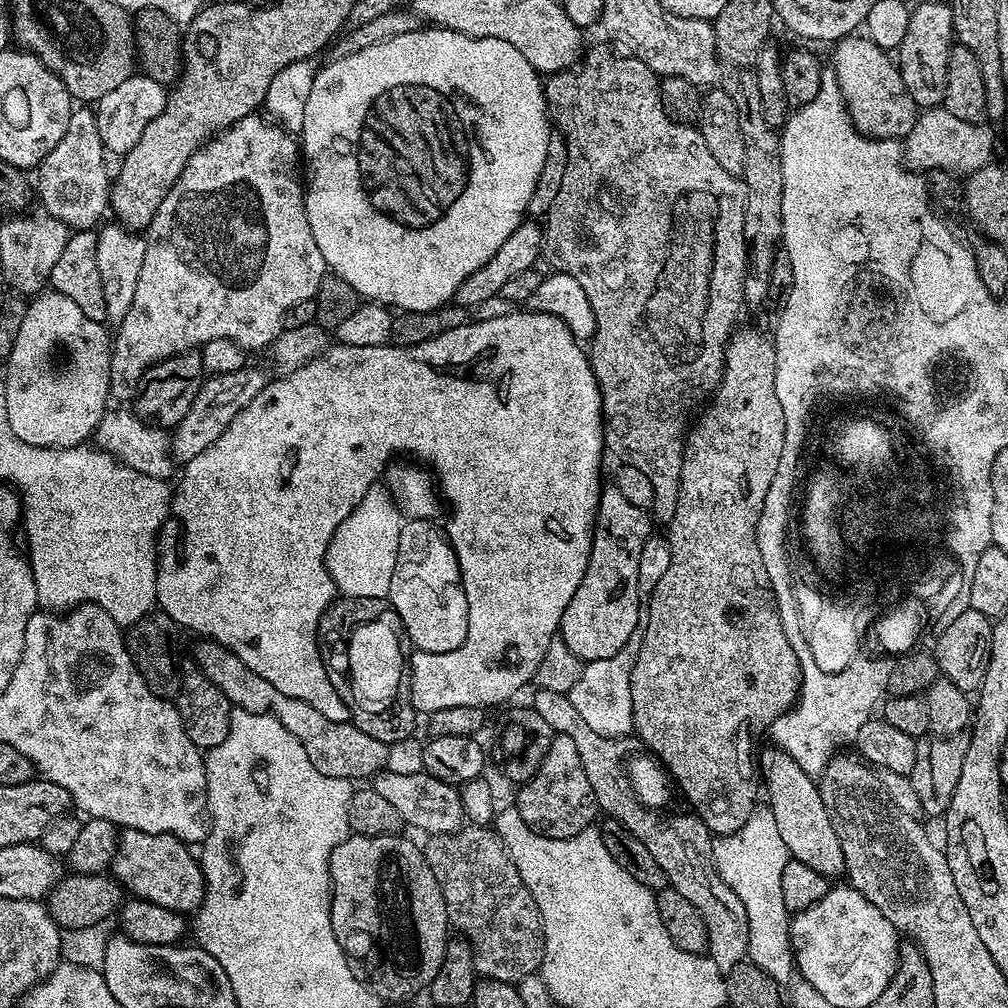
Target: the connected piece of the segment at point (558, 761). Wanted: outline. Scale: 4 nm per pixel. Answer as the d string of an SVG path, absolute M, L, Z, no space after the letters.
M553 735L550 750L546 750L546 758L542 758L542 766L524 784L519 785L520 792L514 800L518 814L522 814L522 822L530 826L539 836L548 836L552 840L565 840L577 836L582 830L593 827L595 816L598 816L594 790L590 790L590 781L586 778L586 770L582 770L582 758L578 758L578 749L574 741L565 736Z

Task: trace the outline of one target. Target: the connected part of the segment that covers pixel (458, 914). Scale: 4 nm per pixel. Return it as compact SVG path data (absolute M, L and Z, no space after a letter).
M465 826L429 840L424 857L438 878L449 925L472 947L477 973L485 980L515 985L522 978L537 975L544 957L544 923L538 902L522 882L500 835L488 826Z

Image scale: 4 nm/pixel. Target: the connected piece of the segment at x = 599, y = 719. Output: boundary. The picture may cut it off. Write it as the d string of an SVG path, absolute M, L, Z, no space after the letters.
M643 627L636 628L634 634L630 634L630 642L626 642L626 646L622 646L614 658L587 661L582 670L582 678L578 678L578 683L566 693L570 702L574 702L574 710L578 710L578 715L586 721L590 730L594 730L594 734L624 738L633 731L631 671L634 670L638 650L641 649L643 634Z

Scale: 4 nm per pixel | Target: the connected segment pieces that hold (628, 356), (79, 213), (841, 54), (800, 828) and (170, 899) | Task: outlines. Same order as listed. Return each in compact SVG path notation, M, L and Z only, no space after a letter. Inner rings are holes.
M592 48L589 52L587 49L575 66L562 72L553 72L543 81L548 114L551 123L564 134L564 140L568 144L568 157L562 186L546 217L542 256L545 261L548 259L549 269L570 274L570 278L576 279L578 286L586 290L586 298L590 298L590 310L594 310L596 323L590 341L590 363L602 398L604 447L611 455L613 452L617 456L620 464L634 466L637 470L642 470L646 478L650 478L650 483L654 486L651 515L657 525L667 526L674 518L674 510L678 510L684 441L690 428L688 415L692 411L695 413L720 387L720 379L724 373L724 351L729 336L737 327L736 315L744 304L744 277L748 274L748 247L744 241L744 181L741 177L731 176L729 172L722 170L722 166L718 166L718 161L714 154L710 154L706 138L702 138L699 127L671 120L666 110L662 110L660 80L656 72L638 58L627 54L619 55L612 56L608 48Z
M73 107L70 126L58 146L46 154L34 176L34 192L43 211L61 220L72 230L92 230L105 219L110 208L110 180L102 163L104 143L98 134L96 114L91 107ZM100 220L100 221L99 221ZM97 223L97 224L96 224ZM96 224L96 225L95 225Z
M853 34L835 43L832 71L839 84L852 124L864 136L877 140L902 140L919 116L916 103L902 82L897 63L867 36Z
M768 746L764 753L759 753L758 768L762 773L763 783L768 783L766 804L778 822L779 836L788 847L789 857L811 866L823 876L843 877L842 842L838 842L834 822L830 822L830 814L826 814L826 802L822 802L819 783L790 754L775 746Z
M123 829L110 872L135 899L166 906L166 910L192 914L204 901L204 872L200 861L193 849L177 836Z

